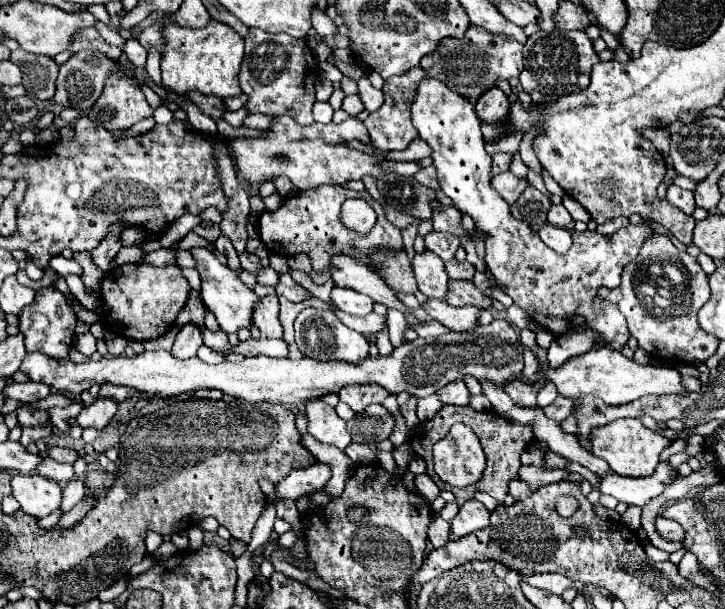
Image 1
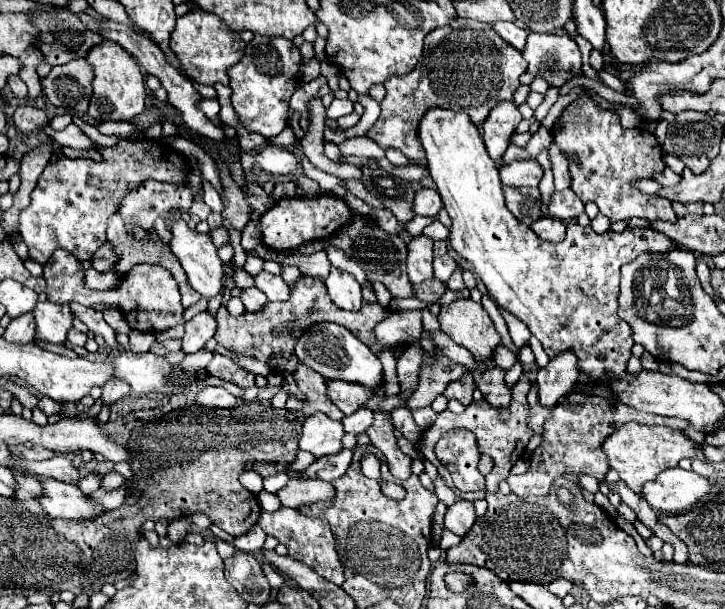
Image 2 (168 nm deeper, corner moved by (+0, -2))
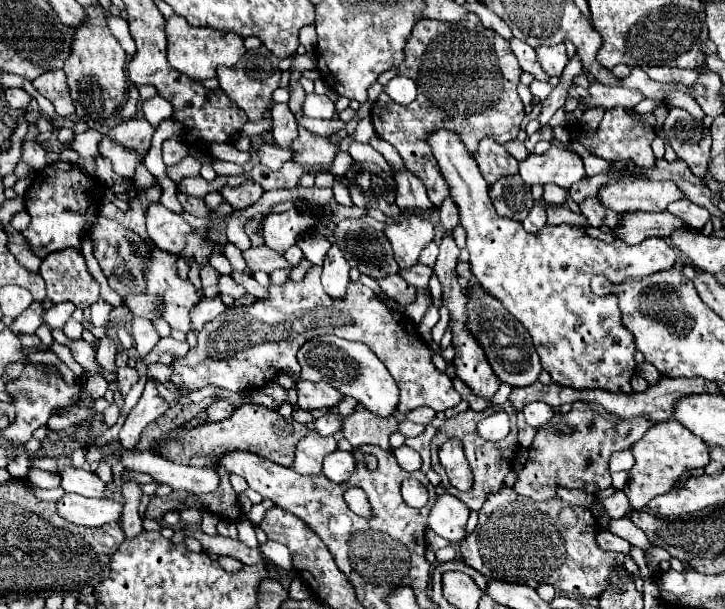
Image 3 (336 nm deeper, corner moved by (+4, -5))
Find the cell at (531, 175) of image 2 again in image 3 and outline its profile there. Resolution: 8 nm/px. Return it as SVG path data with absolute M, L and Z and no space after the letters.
M551 147L543 155L531 153L525 161L521 161L519 175L527 185L555 183L559 187L569 189L585 175L585 169L577 153L571 153L561 147Z

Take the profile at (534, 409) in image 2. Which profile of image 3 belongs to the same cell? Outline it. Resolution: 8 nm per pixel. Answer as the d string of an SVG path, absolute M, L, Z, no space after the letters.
M521 411L517 413L517 425L519 425L519 443L523 447L531 447L533 437L535 437L535 429L531 429L531 427L525 425L525 419L523 419L523 413Z

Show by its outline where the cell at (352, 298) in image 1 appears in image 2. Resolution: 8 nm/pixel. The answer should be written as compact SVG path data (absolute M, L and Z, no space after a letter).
M331 268L331 274L325 280L327 284L327 292L331 296L331 300L343 308L343 310L351 310L357 312L361 308L361 286L359 282L349 274L343 272L339 268Z

